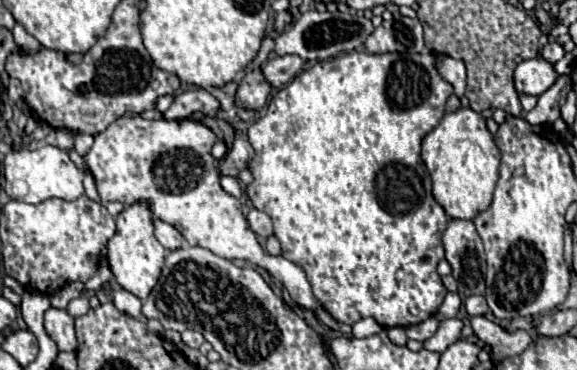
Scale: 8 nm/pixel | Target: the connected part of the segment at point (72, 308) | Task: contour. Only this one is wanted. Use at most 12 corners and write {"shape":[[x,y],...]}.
{"shape":[[86,296],[68,304],[70,316],[82,316],[90,310]]}

